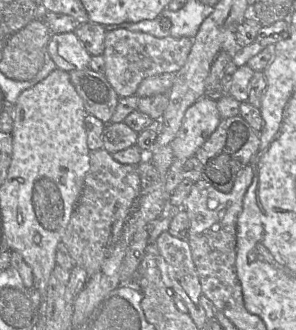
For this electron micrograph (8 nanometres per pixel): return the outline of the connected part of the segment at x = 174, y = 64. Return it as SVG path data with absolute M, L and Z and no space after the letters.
M126 29L107 32L103 52L104 76L119 97L135 95L139 84L145 78L162 73L177 73L186 63L192 45L193 39L188 37L157 38L148 33Z

